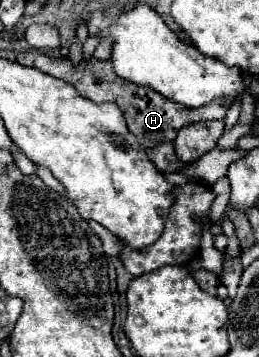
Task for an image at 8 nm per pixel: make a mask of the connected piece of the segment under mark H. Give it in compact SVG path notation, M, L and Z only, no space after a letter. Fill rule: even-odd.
M34 49L30 51L22 51L16 61L20 65L32 65L48 75L54 75L54 77L60 77L64 81L68 81L70 85L74 85L78 89L78 93L82 97L88 97L96 103L104 103L104 101L112 101L116 103L124 117L126 117L126 123L128 123L128 129L138 137L142 139L140 145L144 147L144 151L148 153L150 161L156 165L158 171L162 173L172 173L172 171L178 171L178 167L182 167L182 161L178 161L176 153L174 153L174 137L178 133L180 127L188 125L188 123L198 123L198 121L208 121L208 119L224 119L226 111L230 109L232 101L230 99L218 99L214 103L208 103L200 109L186 109L182 105L174 105L172 101L166 101L162 95L154 93L152 89L146 89L146 87L138 87L122 77L118 77L112 69L112 63L110 61L98 61L95 57L91 57L88 62L82 60L78 67L72 67L70 61L66 59L60 59L60 61L54 61L50 59L48 55L44 53L38 53Z

